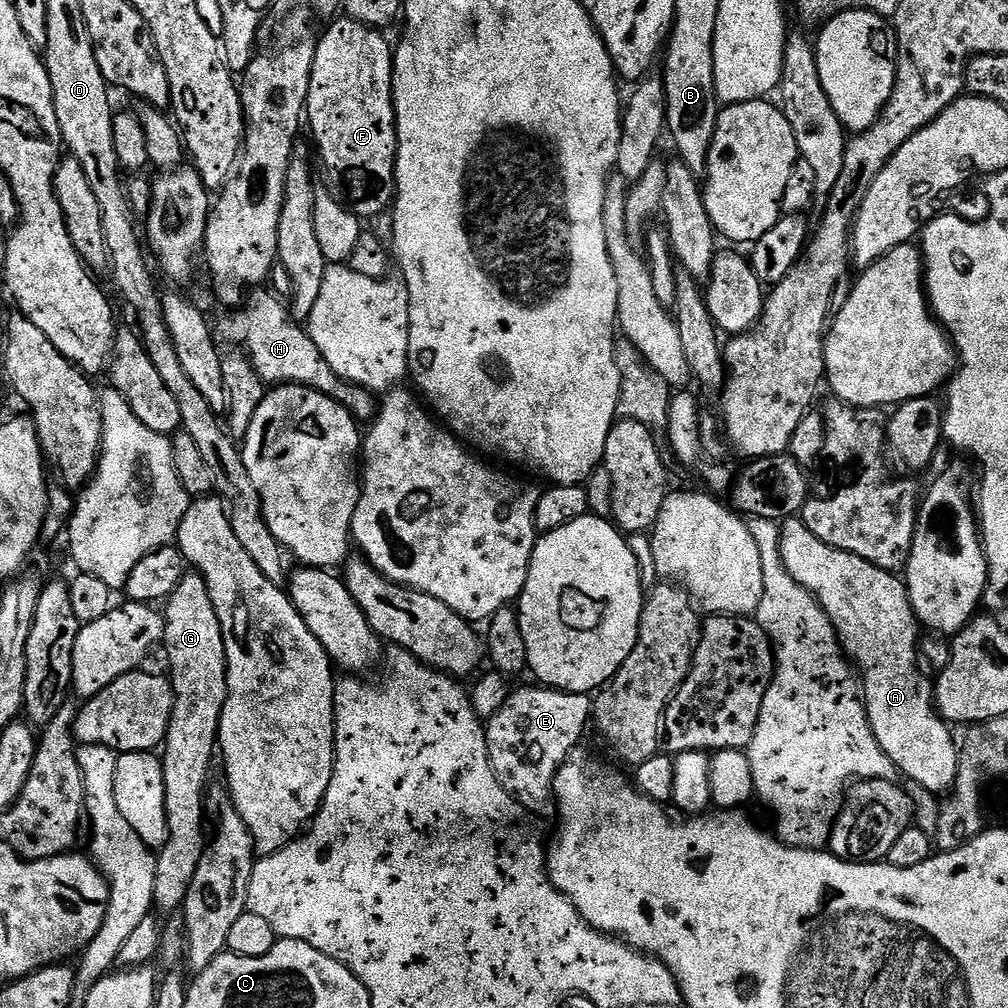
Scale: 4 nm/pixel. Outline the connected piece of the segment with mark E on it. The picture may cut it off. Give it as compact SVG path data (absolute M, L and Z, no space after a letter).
M535 686L536 688L516 688L508 700L486 724L488 737L488 757L494 774L502 782L506 791L515 796L533 817L553 815L554 793L552 783L556 781L558 770L564 760L576 751L584 736L584 727L589 727L594 716L594 704L587 695L579 692L559 692L557 688Z

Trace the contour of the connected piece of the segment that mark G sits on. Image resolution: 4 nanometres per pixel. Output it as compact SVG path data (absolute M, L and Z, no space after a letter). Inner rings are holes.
M192 570L184 575L168 595L162 615L162 652L168 655L167 671L176 697L160 756L162 782L166 786L168 838L163 841L161 848L164 849L159 849L156 858L154 898L159 911L161 908L164 912L179 913L206 847L204 812L206 789L210 784L208 771L212 768L212 755L215 757L218 752L220 719L228 697L228 667L222 622L218 622L218 614L214 614L214 602L210 602L206 582L199 572Z

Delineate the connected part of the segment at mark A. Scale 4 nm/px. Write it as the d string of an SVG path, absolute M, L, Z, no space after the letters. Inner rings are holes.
M789 518L780 524L780 557L794 580L824 607L840 636L840 647L858 669L862 677L864 709L874 730L874 738L878 738L878 746L882 746L899 771L901 768L909 776L907 779L911 783L937 794L947 793L956 783L960 752L957 741L956 744L952 741L953 729L936 711L933 681L925 675L918 663L918 625L903 579L866 562L866 558L858 558L822 542L810 534L800 518Z

